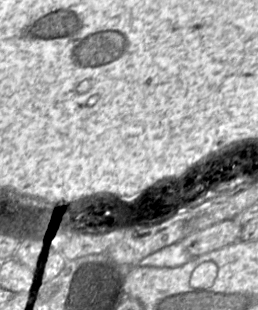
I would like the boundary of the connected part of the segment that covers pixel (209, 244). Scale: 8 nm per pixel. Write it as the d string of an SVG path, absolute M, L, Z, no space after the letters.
M228 219L195 231L180 241L193 257L198 257L239 240L241 230L241 225Z

